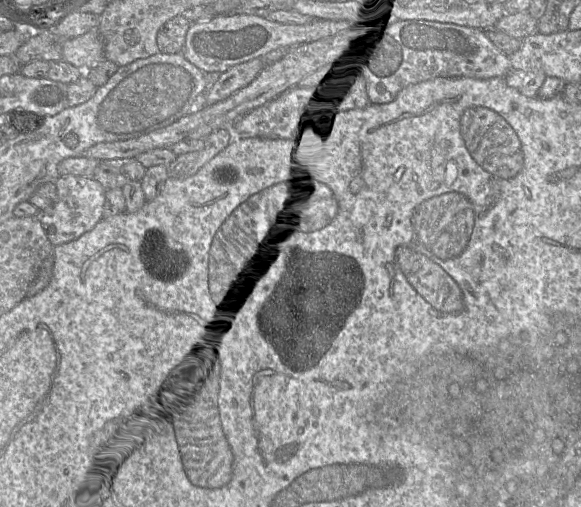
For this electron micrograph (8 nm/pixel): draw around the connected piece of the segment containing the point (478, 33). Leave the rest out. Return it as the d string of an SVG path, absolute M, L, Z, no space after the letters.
M423 19L388 20L346 54L321 67L303 83L318 83L353 76L361 81L366 101L372 104L386 104L393 101L405 87L426 80L438 77L489 79L504 77L510 70L509 56L500 51L482 29Z

